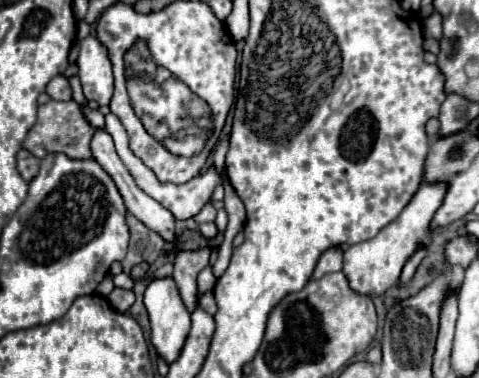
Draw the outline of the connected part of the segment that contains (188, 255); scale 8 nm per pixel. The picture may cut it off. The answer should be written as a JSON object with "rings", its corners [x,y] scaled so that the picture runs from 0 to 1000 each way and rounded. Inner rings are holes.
{"rings":[[[436,656],[420,661],[365,661],[365,698],[361,698],[361,735],[374,757],[378,788],[395,825],[411,810],[411,725],[436,698]]]}

